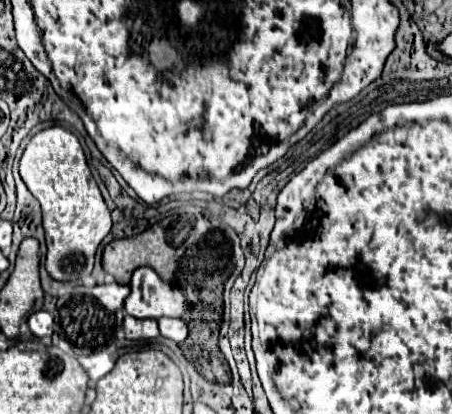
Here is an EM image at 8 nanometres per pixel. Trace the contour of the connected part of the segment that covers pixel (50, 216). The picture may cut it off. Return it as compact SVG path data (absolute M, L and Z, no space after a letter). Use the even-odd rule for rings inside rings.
M49 127L35 133L23 151L19 173L43 209L47 273L57 281L73 281L91 275L95 251L111 231L111 211L101 197L77 137L63 127Z

